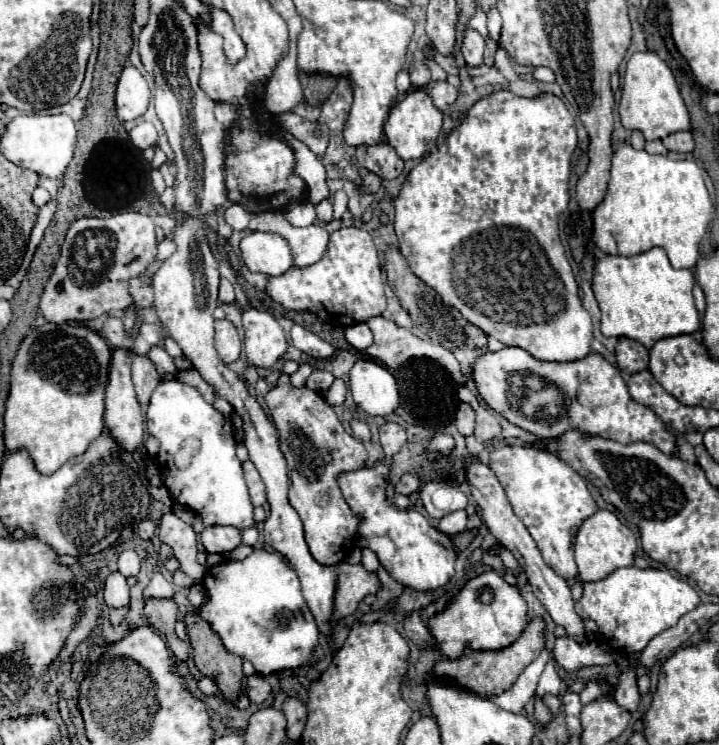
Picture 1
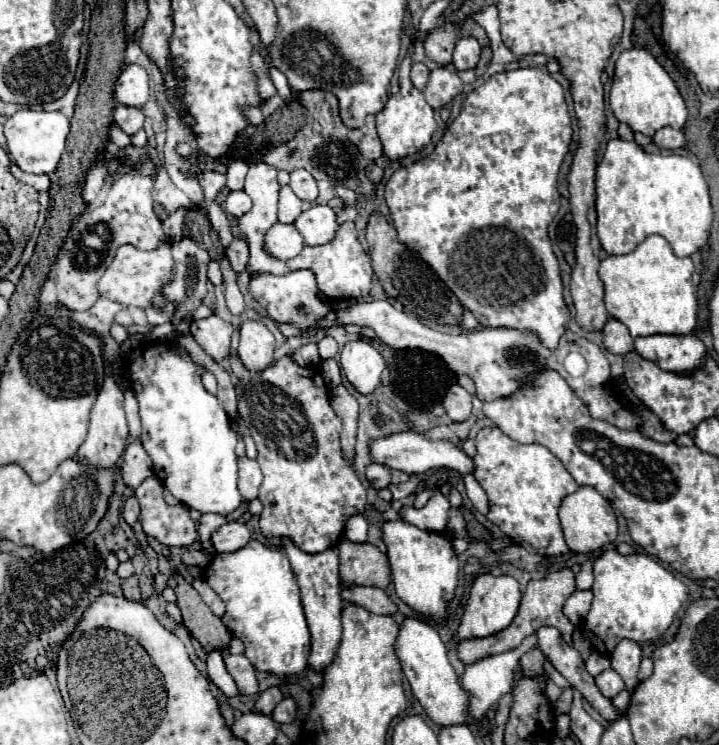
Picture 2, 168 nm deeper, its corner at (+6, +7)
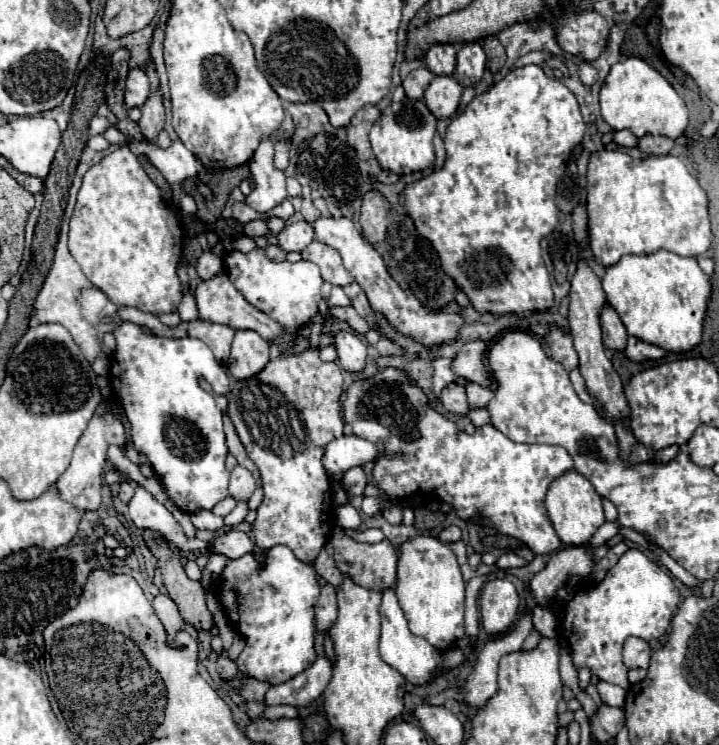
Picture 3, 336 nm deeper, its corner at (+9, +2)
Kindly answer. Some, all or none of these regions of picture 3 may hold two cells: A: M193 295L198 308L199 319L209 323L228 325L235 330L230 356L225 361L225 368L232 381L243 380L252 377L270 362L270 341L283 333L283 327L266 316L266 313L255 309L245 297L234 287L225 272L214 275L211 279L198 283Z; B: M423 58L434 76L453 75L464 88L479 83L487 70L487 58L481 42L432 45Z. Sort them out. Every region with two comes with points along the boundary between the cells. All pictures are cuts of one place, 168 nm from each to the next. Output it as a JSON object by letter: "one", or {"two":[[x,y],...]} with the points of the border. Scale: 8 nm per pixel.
{"A":{"two":[[235,330],[255,330],[269,341]]},"B":{"two":[[458,45],[456,60],[453,74]]}}

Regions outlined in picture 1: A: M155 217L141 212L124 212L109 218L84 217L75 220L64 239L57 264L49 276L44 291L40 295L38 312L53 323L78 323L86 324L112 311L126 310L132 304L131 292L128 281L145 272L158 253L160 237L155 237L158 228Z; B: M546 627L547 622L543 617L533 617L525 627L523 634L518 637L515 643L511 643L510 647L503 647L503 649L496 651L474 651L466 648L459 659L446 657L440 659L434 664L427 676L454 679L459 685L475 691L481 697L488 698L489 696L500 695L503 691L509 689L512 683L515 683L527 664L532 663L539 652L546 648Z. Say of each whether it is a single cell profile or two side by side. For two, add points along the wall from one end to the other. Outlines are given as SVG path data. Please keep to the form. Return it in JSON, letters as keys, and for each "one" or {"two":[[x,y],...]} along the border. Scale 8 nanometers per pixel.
{"A":"one","B":"one"}

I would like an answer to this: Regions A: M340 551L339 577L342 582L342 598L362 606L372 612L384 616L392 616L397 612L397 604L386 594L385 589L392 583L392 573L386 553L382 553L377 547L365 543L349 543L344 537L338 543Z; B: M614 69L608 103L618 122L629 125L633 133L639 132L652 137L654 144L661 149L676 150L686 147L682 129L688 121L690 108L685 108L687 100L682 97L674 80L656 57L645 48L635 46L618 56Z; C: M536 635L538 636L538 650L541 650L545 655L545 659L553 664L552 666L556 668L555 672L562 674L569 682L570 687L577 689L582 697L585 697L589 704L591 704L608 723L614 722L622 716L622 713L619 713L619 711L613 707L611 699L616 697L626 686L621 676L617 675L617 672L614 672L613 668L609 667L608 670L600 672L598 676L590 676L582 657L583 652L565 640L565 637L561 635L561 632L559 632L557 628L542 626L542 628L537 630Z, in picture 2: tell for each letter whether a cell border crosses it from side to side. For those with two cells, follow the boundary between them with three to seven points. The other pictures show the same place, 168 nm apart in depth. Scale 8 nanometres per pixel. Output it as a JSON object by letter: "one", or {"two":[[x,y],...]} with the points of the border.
{"A":{"two":[[342,587],[370,585],[384,589]]},"B":{"two":[[681,129],[665,126],[661,127],[651,136]]},"C":{"two":[[594,676],[593,680],[596,687],[610,699]]}}

